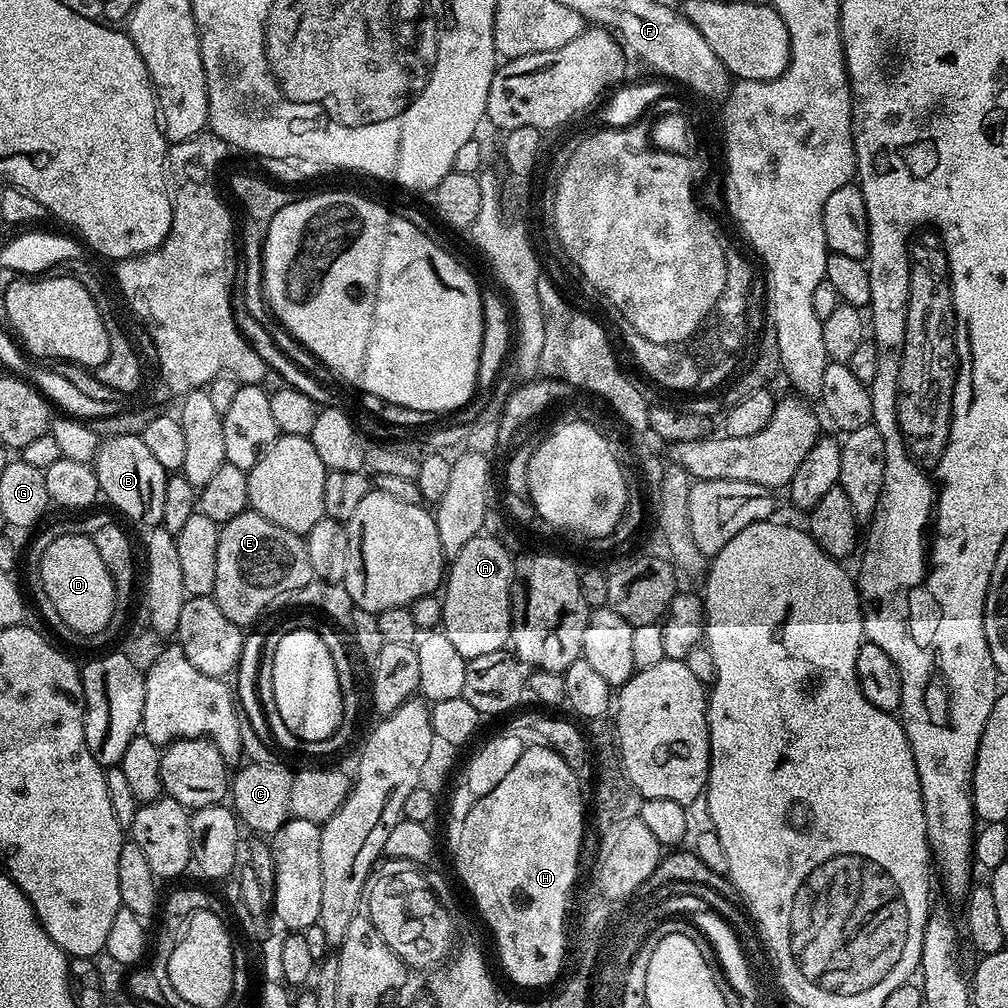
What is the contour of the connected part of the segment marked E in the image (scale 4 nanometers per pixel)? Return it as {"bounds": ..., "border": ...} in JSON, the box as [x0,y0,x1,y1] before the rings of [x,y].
{"bounds":[214,510,313,626],"border":[[[251,510],[222,525],[218,538],[214,598],[230,622],[247,626],[276,604],[278,594],[298,590],[313,578],[304,540],[297,533],[282,530],[282,526],[274,526],[270,518],[262,518],[262,514]]]}

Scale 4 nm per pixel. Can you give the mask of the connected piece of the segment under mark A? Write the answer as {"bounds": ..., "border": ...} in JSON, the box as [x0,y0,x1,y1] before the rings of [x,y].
{"bounds":[442,534,514,661],"border":[[[481,534],[470,538],[470,542],[466,542],[466,546],[462,546],[462,550],[458,550],[456,556],[451,557],[450,567],[446,572],[446,583],[442,588],[442,599],[444,602],[444,618],[442,621],[442,630],[446,634],[446,638],[450,638],[454,650],[458,650],[458,654],[462,654],[462,658],[466,661],[478,658],[481,654],[494,654],[501,651],[509,643],[512,635],[512,565],[514,563],[513,553],[508,553],[508,548],[500,540],[495,540],[489,534]]]}

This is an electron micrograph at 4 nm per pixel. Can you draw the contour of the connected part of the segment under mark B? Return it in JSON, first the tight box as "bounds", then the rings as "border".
{"bounds":[94,435,169,525],"border":[[[140,435],[105,439],[96,451],[94,467],[103,499],[108,499],[122,515],[129,516],[136,524],[162,525],[162,502],[166,502],[169,473],[158,466]]]}

